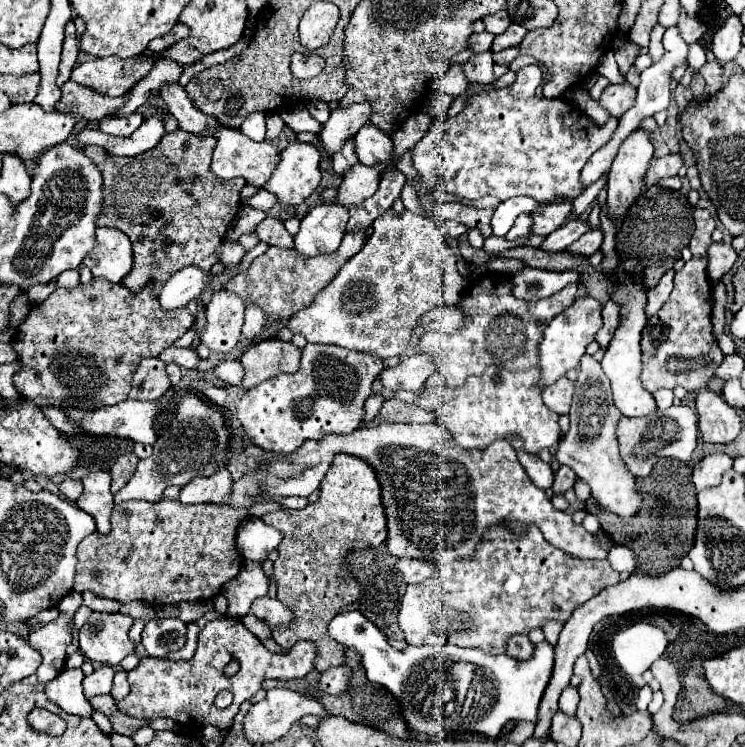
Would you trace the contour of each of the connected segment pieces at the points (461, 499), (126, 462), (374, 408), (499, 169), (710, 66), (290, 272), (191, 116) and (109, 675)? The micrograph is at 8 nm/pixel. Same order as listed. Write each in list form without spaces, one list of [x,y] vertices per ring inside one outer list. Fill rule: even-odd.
[[[382,423],[380,427],[372,429],[356,429],[348,435],[324,435],[322,441],[306,441],[296,453],[284,455],[284,459],[270,463],[268,469],[258,467],[250,471],[240,481],[234,481],[232,497],[234,501],[230,507],[244,507],[250,509],[258,501],[272,501],[278,497],[308,497],[320,487],[320,481],[332,463],[334,455],[348,453],[372,463],[378,481],[382,485],[382,503],[388,517],[388,549],[396,557],[414,557],[414,559],[432,559],[438,565],[454,563],[462,557],[474,553],[476,543],[482,539],[482,533],[488,525],[494,525],[502,519],[508,519],[514,527],[528,527],[538,525],[544,533],[544,539],[554,547],[572,553],[574,557],[584,559],[606,559],[608,549],[602,549],[592,533],[588,533],[582,525],[572,521],[572,515],[566,511],[554,509],[552,501],[548,499],[544,489],[538,489],[526,475],[524,467],[520,465],[516,451],[504,439],[490,443],[486,449],[454,449],[450,431],[440,423],[428,425],[404,425],[404,423]]]
[[[126,453],[126,455],[120,455],[116,459],[116,463],[110,469],[110,475],[112,475],[112,493],[118,493],[130,481],[130,477],[136,471],[136,465],[138,465],[138,457],[134,453]]]
[[[372,393],[372,397],[366,401],[366,415],[364,415],[364,421],[372,421],[374,415],[378,415],[380,407],[382,407],[382,401],[384,397],[380,393]]]
[[[526,65],[516,71],[516,81],[510,87],[494,89],[488,93],[468,95],[466,109],[456,117],[432,123],[426,135],[414,145],[412,161],[420,175],[420,187],[424,195],[434,191],[444,191],[458,195],[464,201],[474,201],[484,195],[492,195],[500,201],[506,201],[516,195],[526,195],[536,201],[550,201],[564,197],[568,201],[582,195],[584,185],[580,181],[580,171],[586,161],[610,141],[618,119],[610,119],[604,127],[598,127],[594,119],[578,111],[564,99],[538,99],[536,87],[542,81],[542,67]]]
[[[708,61],[702,69],[700,69],[700,75],[706,79],[706,93],[704,93],[704,97],[700,97],[700,99],[708,99],[710,95],[714,95],[716,91],[720,91],[722,89],[722,67],[718,65],[718,61]]]
[[[348,233],[342,239],[338,251],[320,257],[302,257],[300,253],[296,253],[296,249],[268,247],[266,253],[262,253],[252,261],[246,273],[230,277],[222,285],[222,289],[238,295],[244,301],[244,305],[250,303],[258,305],[266,315],[266,323],[286,321],[300,309],[306,309],[314,303],[314,297],[320,293],[320,289],[324,289],[340,271],[340,267],[364,247],[364,241],[366,241],[366,233]]]
[[[162,85],[160,95],[166,101],[174,119],[178,121],[178,125],[188,133],[202,135],[204,129],[214,133],[216,125],[220,125],[214,117],[202,115],[202,111],[198,111],[198,107],[194,107],[190,103],[190,97],[188,97],[188,93],[184,91],[182,85]]]
[[[110,665],[98,667],[90,677],[84,677],[84,695],[94,697],[110,693],[112,679],[114,679],[114,669]]]

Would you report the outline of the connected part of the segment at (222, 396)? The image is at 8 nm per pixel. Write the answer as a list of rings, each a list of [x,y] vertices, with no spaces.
[[[208,387],[208,389],[202,391],[202,395],[204,395],[210,403],[214,403],[214,405],[218,405],[218,407],[222,407],[222,403],[226,401],[226,389],[220,389],[220,387]]]

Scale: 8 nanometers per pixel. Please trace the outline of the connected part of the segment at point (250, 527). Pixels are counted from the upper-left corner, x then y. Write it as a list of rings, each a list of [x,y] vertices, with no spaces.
[[[248,517],[238,527],[236,543],[246,559],[264,561],[272,549],[276,549],[282,541],[282,533],[276,527],[266,525],[258,517]]]

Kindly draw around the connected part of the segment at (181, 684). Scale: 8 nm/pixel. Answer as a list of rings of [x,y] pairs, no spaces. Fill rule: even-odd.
[[[216,619],[210,621],[198,635],[198,647],[188,661],[170,661],[146,657],[140,665],[128,671],[130,693],[118,703],[118,709],[130,717],[174,719],[184,729],[198,731],[204,725],[214,725],[218,729],[230,729],[240,703],[248,701],[256,691],[262,689],[266,679],[302,679],[314,667],[316,647],[310,641],[300,641],[290,649],[290,653],[268,651],[244,625],[240,619]],[[230,661],[238,661],[240,671],[232,677],[224,673]],[[220,691],[230,691],[234,701],[228,709],[216,709],[214,699]]]

